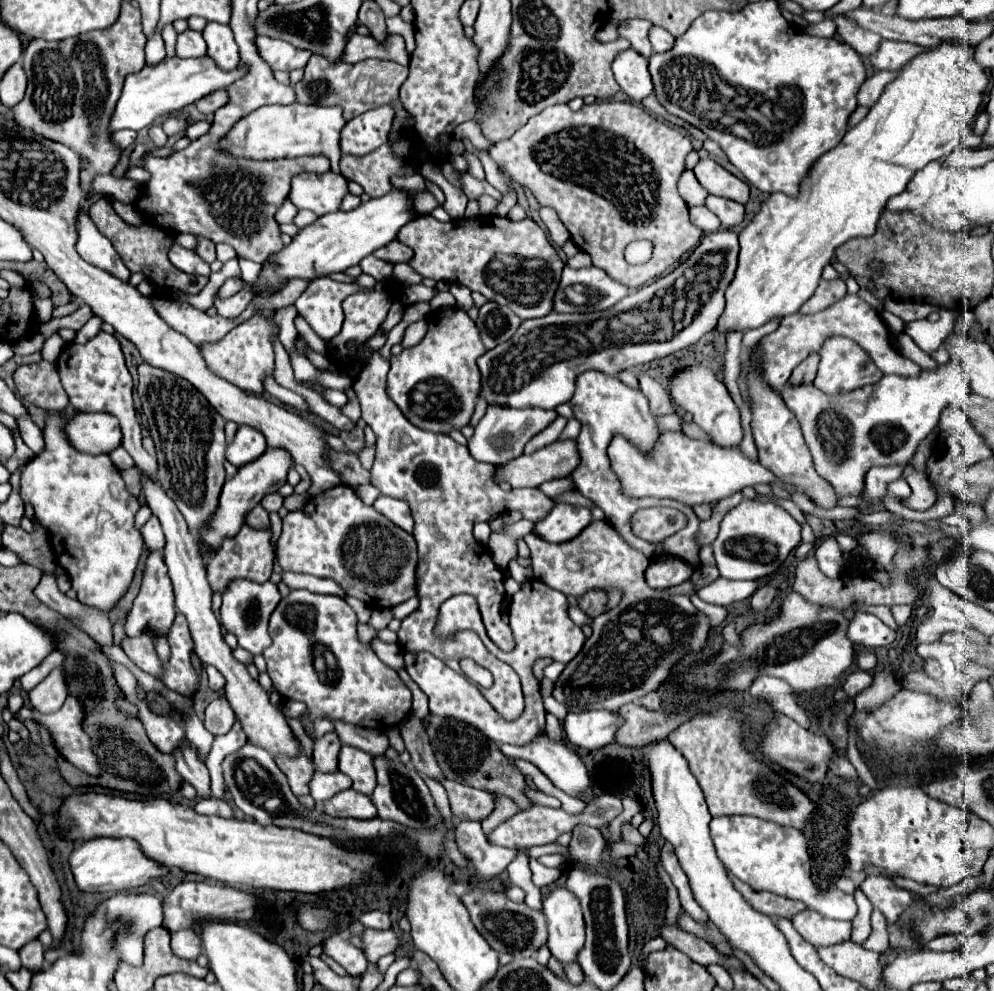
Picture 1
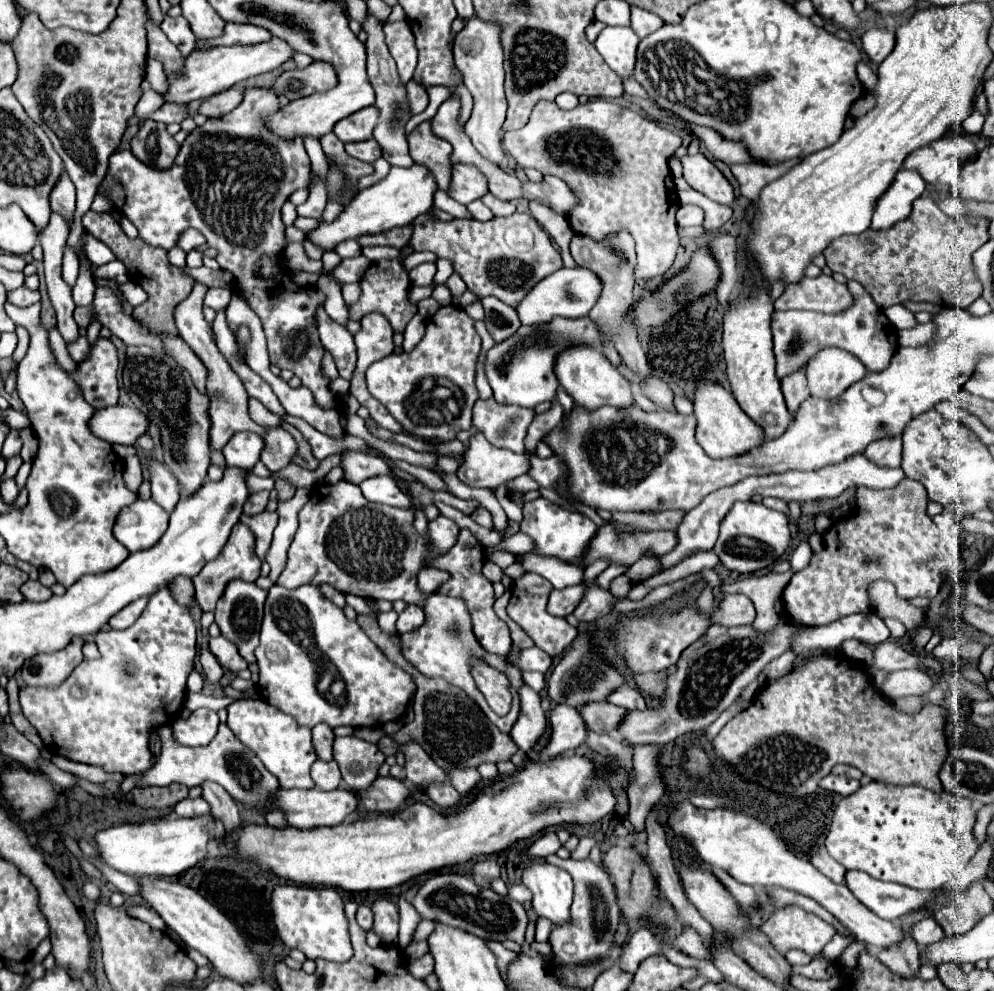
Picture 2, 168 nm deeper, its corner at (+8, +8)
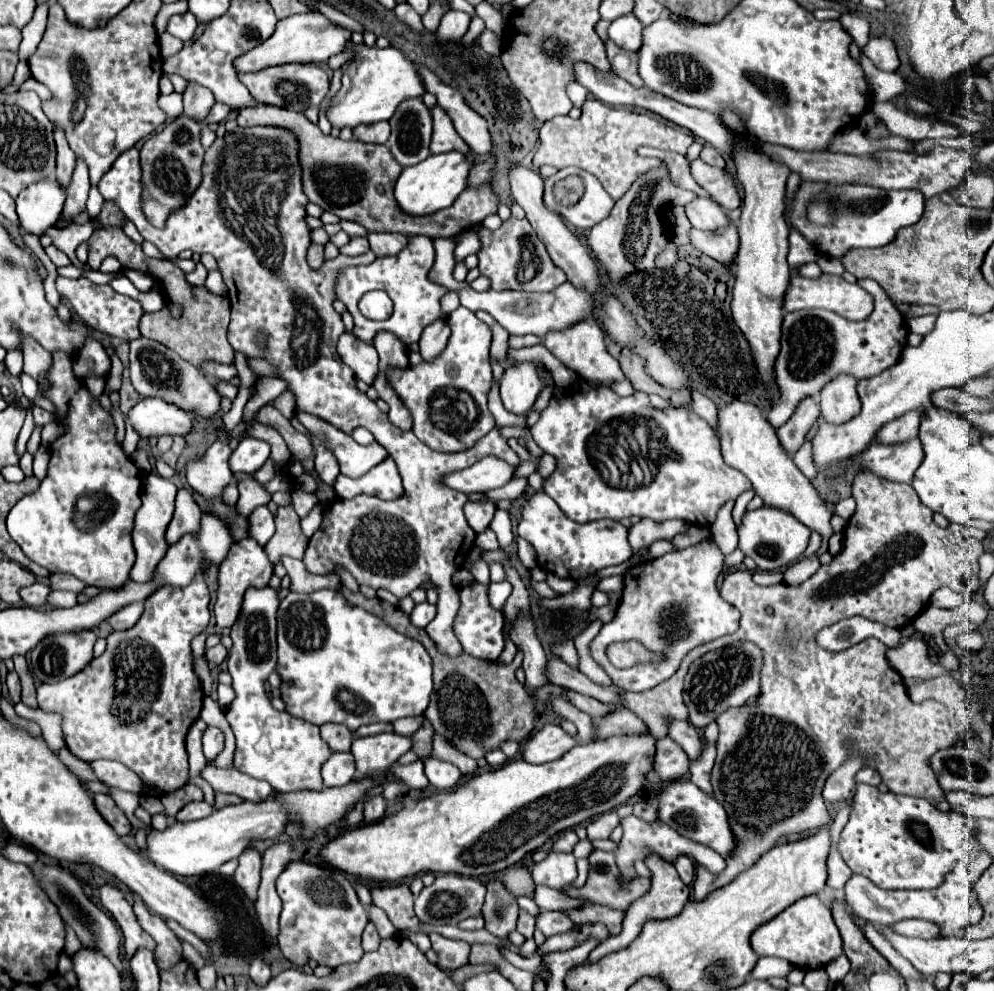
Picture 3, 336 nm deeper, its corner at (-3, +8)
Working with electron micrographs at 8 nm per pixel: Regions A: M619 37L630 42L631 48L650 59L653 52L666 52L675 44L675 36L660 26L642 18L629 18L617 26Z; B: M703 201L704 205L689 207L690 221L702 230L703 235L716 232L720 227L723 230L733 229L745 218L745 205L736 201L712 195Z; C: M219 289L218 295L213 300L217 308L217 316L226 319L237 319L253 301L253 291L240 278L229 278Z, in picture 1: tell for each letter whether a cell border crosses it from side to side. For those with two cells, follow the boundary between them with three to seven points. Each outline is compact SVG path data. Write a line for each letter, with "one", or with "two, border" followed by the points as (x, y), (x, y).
A: two, border (653, 25), (647, 32), (647, 38), (653, 51)
B: two, border (704, 205), (717, 217), (721, 226)
C: two, border (246, 284), (229, 297), (222, 299), (217, 295)

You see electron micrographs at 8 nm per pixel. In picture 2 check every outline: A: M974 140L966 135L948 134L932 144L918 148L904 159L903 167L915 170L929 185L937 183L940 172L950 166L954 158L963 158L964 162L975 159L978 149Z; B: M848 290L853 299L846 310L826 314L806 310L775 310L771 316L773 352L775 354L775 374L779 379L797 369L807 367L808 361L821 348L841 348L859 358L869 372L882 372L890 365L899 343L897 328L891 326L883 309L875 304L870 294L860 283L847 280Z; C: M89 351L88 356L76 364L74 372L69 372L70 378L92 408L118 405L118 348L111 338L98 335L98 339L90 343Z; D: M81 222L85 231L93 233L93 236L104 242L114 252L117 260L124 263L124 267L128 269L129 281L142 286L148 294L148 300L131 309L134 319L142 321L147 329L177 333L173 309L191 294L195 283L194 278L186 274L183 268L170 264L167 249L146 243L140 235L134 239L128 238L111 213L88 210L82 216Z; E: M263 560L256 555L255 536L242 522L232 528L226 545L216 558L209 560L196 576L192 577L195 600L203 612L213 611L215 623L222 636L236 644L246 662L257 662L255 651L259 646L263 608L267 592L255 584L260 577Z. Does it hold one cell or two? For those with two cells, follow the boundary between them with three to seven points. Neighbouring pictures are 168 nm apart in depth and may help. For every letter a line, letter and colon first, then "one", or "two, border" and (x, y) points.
A: one
B: one
C: one
D: one
E: two, border (254, 582), (246, 581), (240, 577), (234, 578), (217, 599), (214, 611)

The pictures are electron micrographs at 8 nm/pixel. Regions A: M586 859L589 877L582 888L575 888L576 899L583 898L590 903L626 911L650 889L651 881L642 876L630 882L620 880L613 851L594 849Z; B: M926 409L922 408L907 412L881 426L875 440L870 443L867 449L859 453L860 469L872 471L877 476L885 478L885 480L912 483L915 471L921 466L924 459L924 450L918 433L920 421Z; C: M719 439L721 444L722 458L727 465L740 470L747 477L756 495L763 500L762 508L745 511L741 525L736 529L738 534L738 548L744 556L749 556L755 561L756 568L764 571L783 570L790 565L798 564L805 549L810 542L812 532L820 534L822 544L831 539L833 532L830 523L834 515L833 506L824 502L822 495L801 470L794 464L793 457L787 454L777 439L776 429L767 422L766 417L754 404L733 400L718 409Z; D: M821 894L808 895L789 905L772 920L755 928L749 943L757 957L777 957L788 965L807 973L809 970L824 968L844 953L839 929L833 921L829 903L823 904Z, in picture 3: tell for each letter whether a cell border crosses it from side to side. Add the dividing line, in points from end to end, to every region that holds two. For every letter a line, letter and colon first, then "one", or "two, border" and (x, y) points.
A: one
B: two, border (917, 437), (915, 436), (898, 443), (880, 443), (875, 440)
C: two, border (763, 505), (787, 511), (812, 531)
D: one

